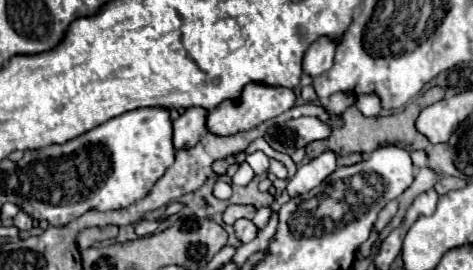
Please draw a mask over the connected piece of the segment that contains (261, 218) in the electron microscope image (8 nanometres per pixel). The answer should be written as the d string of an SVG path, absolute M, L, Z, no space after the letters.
M266 205L266 207L260 207L260 209L256 210L256 215L254 215L254 219L252 219L252 221L256 223L256 226L259 228L259 230L262 230L268 224L268 221L270 221L272 213L274 213L274 209L272 209L270 205Z

